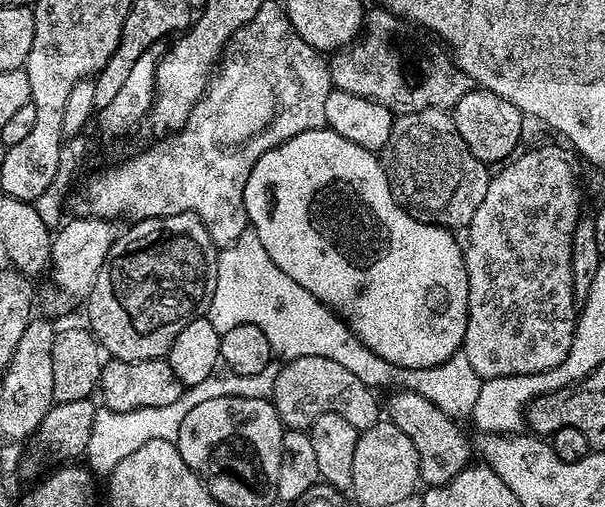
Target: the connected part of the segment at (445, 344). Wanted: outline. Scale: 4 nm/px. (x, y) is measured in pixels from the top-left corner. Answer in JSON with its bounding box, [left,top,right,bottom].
[244,128,468,369]

